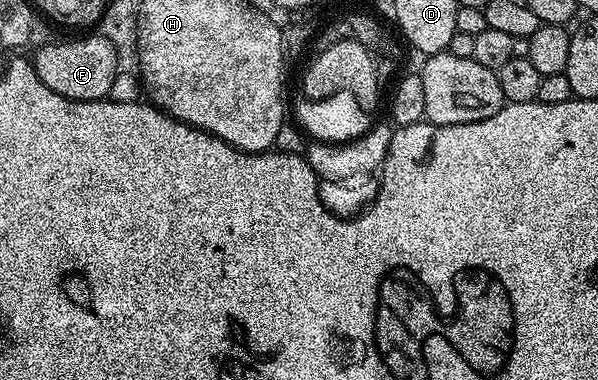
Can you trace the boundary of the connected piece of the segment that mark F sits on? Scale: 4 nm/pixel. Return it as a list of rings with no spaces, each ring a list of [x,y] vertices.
[[[89,36],[82,40],[61,40],[38,47],[32,53],[31,63],[39,82],[47,86],[47,90],[55,90],[68,100],[103,100],[110,95],[113,83],[119,80],[116,66],[116,51],[106,42],[93,44]]]

